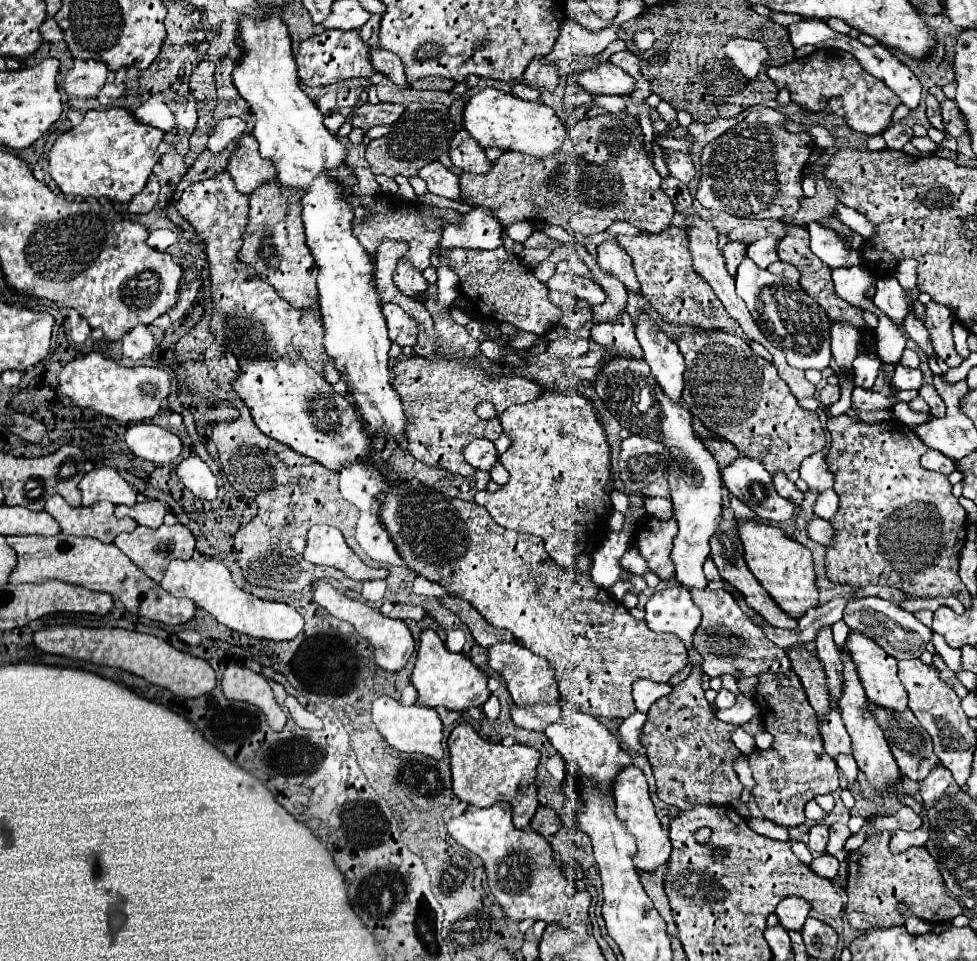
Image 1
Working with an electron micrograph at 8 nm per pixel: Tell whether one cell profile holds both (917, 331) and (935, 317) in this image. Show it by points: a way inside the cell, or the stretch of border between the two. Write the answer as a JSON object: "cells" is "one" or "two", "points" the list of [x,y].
{"cells":"two","points":[[924,321],[926,328],[928,328],[929,330],[930,338],[932,339],[934,353]]}

